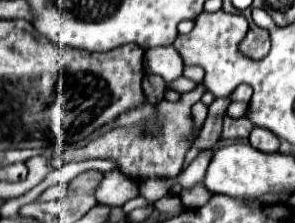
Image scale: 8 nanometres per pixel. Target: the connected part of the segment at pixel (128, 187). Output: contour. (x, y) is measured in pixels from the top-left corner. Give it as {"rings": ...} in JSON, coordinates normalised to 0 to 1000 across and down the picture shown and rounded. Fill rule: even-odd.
{"rings":[[[407,762],[359,771],[346,816],[325,843],[325,879],[339,915],[366,924],[414,924],[441,888],[468,879],[468,816],[447,807],[441,789],[414,780]]]}

